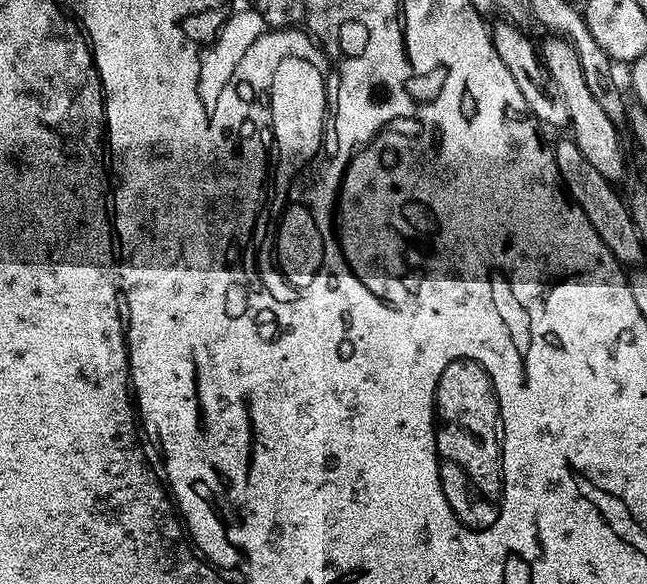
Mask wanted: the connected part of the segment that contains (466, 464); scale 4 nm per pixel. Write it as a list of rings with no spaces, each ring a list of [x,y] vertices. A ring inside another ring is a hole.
[[[460,352],[460,360],[456,360],[456,364],[452,364],[448,372],[444,372],[444,384],[440,384],[434,401],[435,408],[440,425],[436,428],[434,451],[440,462],[440,489],[444,492],[446,502],[452,508],[453,514],[470,530],[481,532],[496,528],[496,524],[500,524],[500,516],[504,516],[504,504],[508,504],[508,464],[504,464],[504,444],[508,444],[508,424],[504,424],[504,404],[500,404],[500,384],[496,384],[496,376],[492,376],[492,368],[488,368],[484,360],[476,360],[476,356],[464,356],[464,352]]]

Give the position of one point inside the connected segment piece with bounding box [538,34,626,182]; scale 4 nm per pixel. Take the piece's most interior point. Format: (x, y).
(598, 138)

